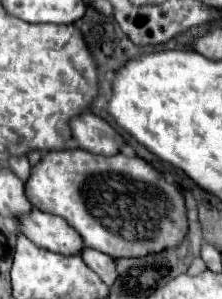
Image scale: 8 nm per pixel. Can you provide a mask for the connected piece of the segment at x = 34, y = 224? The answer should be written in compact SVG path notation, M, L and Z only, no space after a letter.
M33 210L19 220L23 234L37 246L47 248L65 256L79 256L85 246L81 246L81 236L59 216Z

